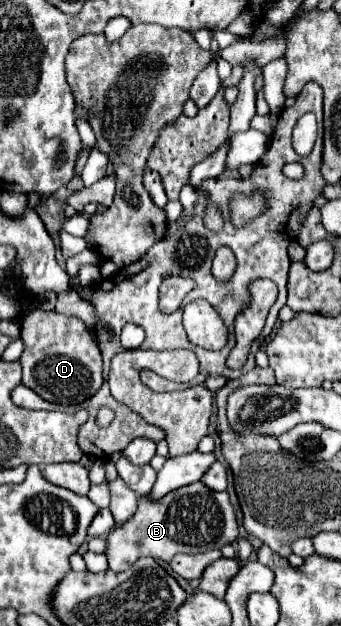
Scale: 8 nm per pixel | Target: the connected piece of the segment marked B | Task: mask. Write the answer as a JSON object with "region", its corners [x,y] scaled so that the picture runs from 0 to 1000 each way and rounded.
{"region":[[[592,770],[551,773],[499,786],[469,799],[446,799],[440,789],[405,796],[399,821],[364,837],[340,840],[311,859],[305,888],[334,914],[358,914],[416,888],[475,891],[499,898],[510,885],[581,885],[604,879],[680,869],[698,856],[698,834],[674,796],[663,786],[622,786]]]}

